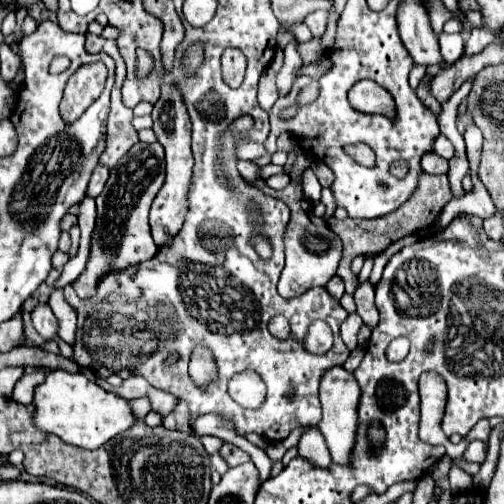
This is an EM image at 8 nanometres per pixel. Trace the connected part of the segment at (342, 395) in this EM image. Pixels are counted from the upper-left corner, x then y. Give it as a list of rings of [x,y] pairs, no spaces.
[[[331,367],[321,375],[319,385],[319,399],[323,405],[323,419],[319,421],[319,429],[325,435],[327,447],[331,451],[331,459],[335,463],[349,463],[351,449],[353,449],[353,437],[357,431],[357,401],[359,401],[359,385],[353,377],[353,373],[345,371],[343,367]]]

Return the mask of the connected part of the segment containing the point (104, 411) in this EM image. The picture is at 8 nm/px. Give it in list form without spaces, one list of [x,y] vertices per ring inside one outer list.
[[[49,371],[47,379],[35,387],[33,395],[33,425],[41,431],[55,433],[65,443],[81,449],[99,449],[105,441],[129,429],[135,417],[125,399],[107,393],[85,375],[71,375],[67,371]]]

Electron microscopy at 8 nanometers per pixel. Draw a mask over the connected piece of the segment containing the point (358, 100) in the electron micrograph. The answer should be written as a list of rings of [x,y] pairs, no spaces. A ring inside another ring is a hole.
[[[369,79],[357,81],[349,89],[349,103],[357,111],[363,111],[363,113],[379,113],[379,115],[385,115],[389,119],[393,119],[397,115],[393,95]]]

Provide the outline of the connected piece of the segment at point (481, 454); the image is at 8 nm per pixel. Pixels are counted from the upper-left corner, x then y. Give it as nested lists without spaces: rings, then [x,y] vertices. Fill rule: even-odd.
[[[471,441],[461,459],[465,463],[473,463],[473,461],[483,463],[483,459],[485,459],[485,445],[483,445],[483,441]]]

